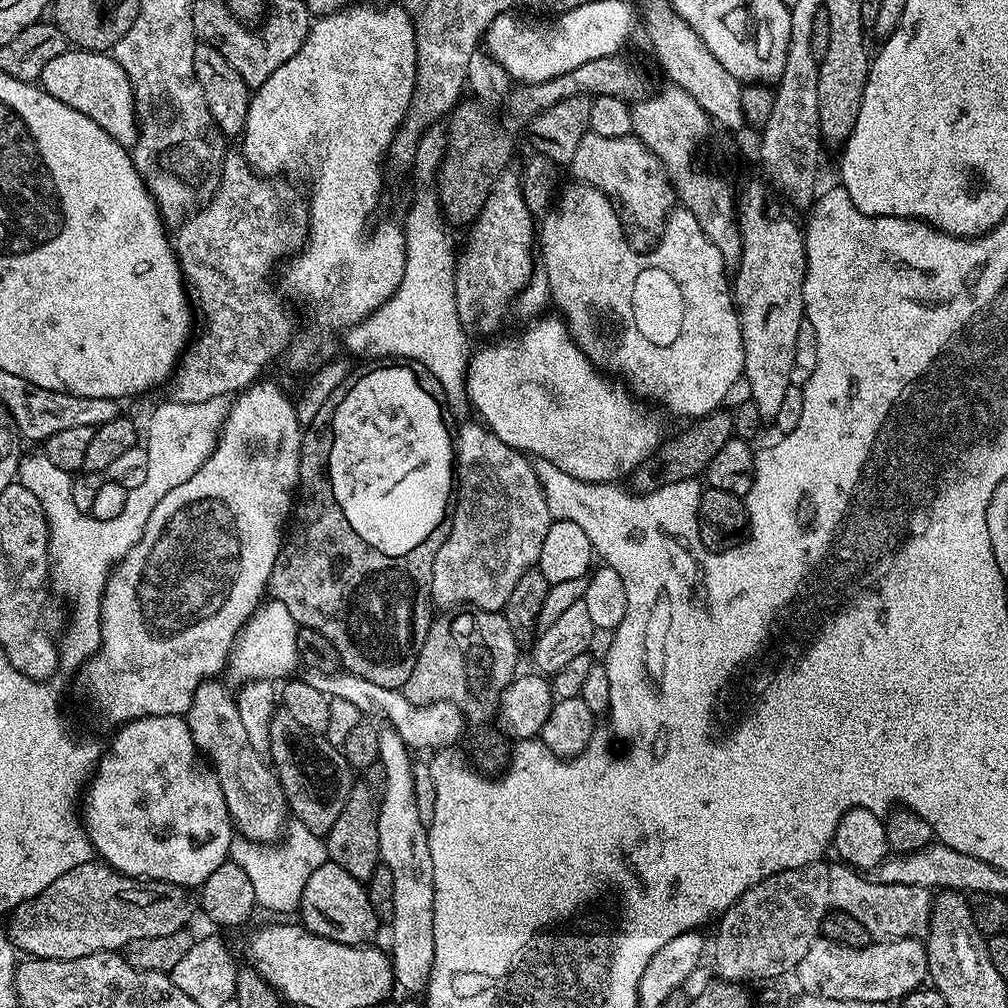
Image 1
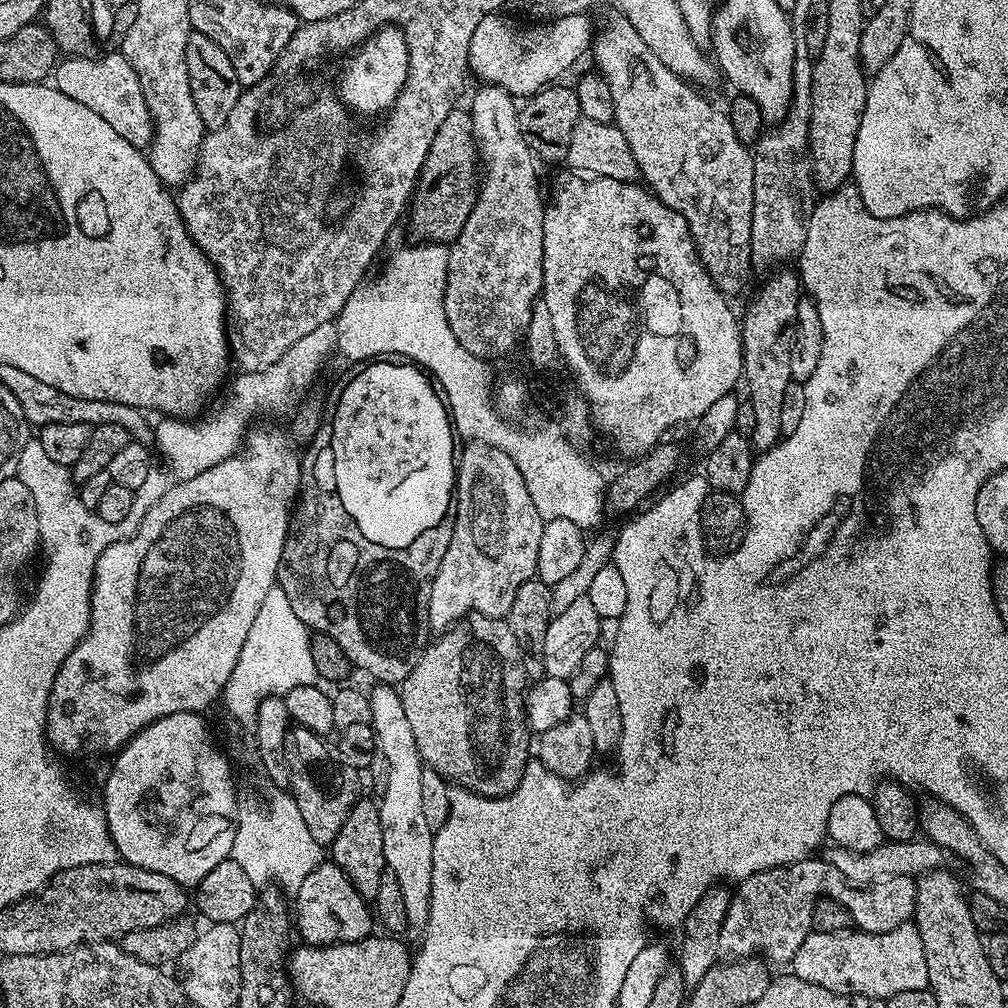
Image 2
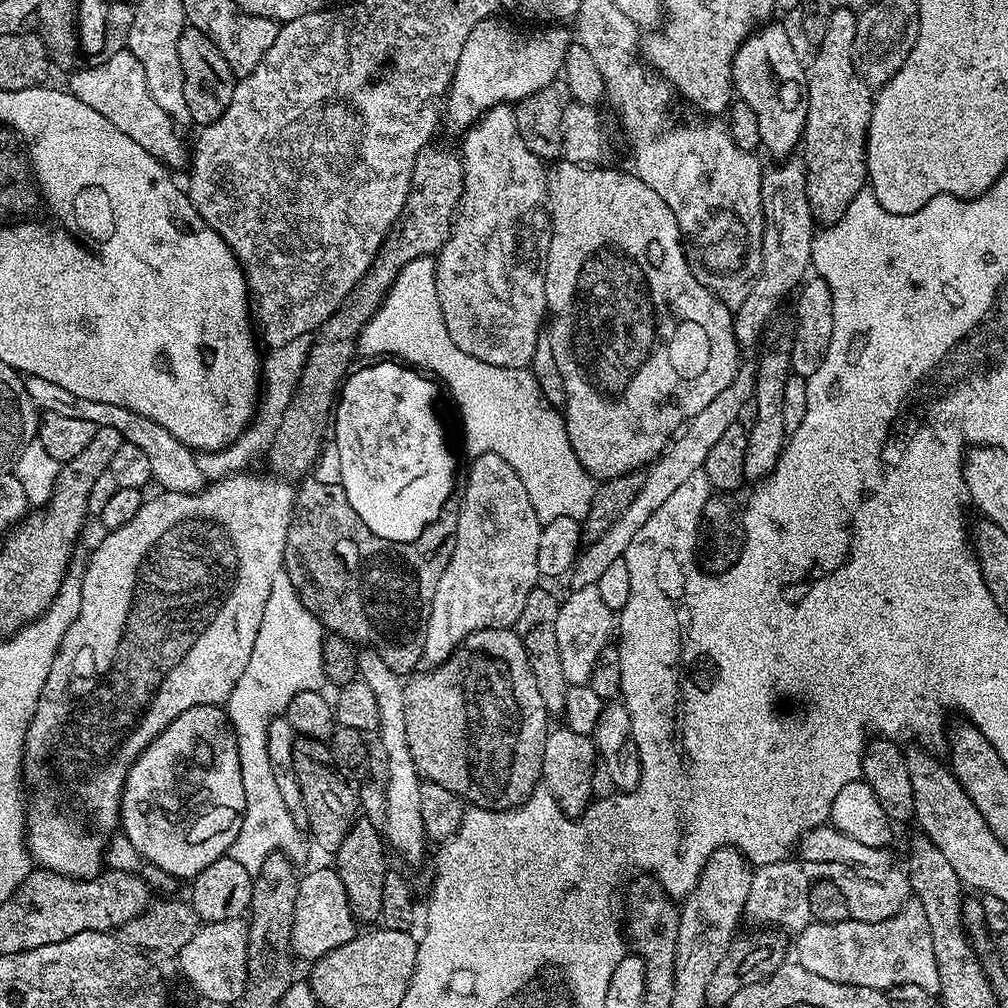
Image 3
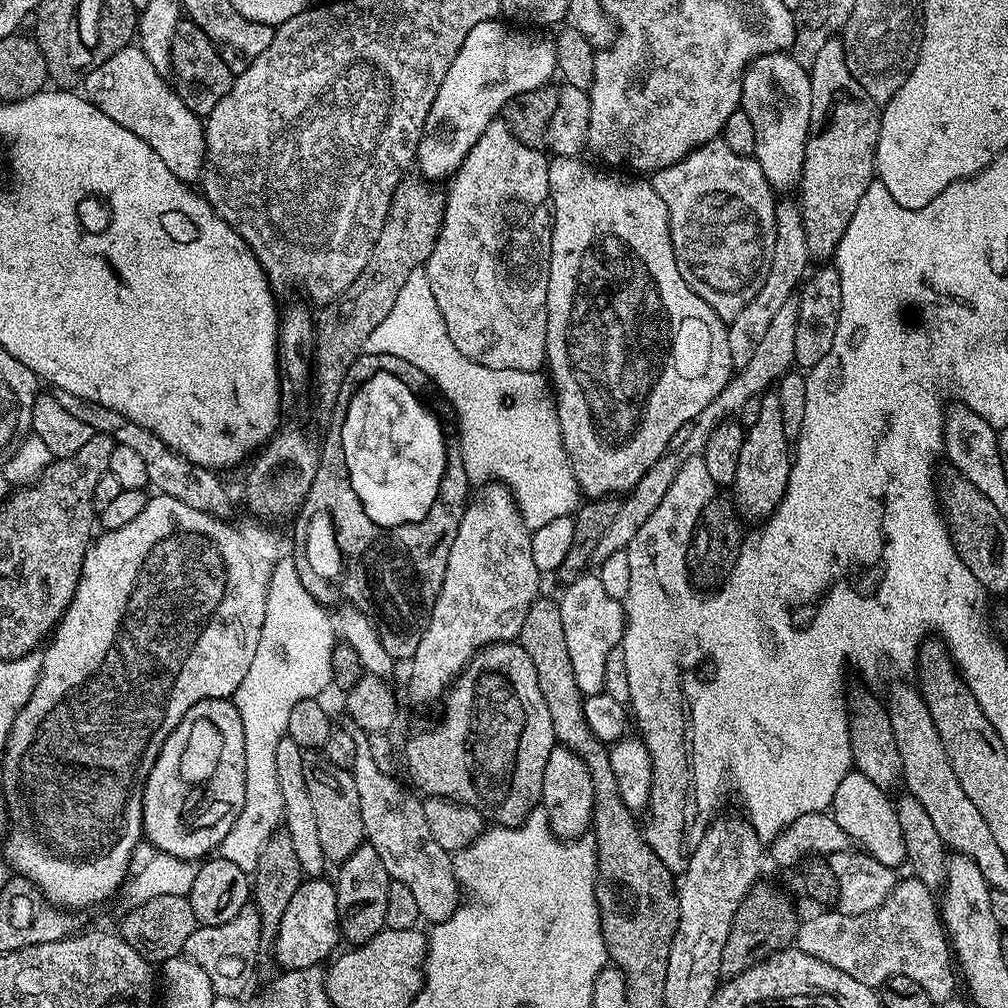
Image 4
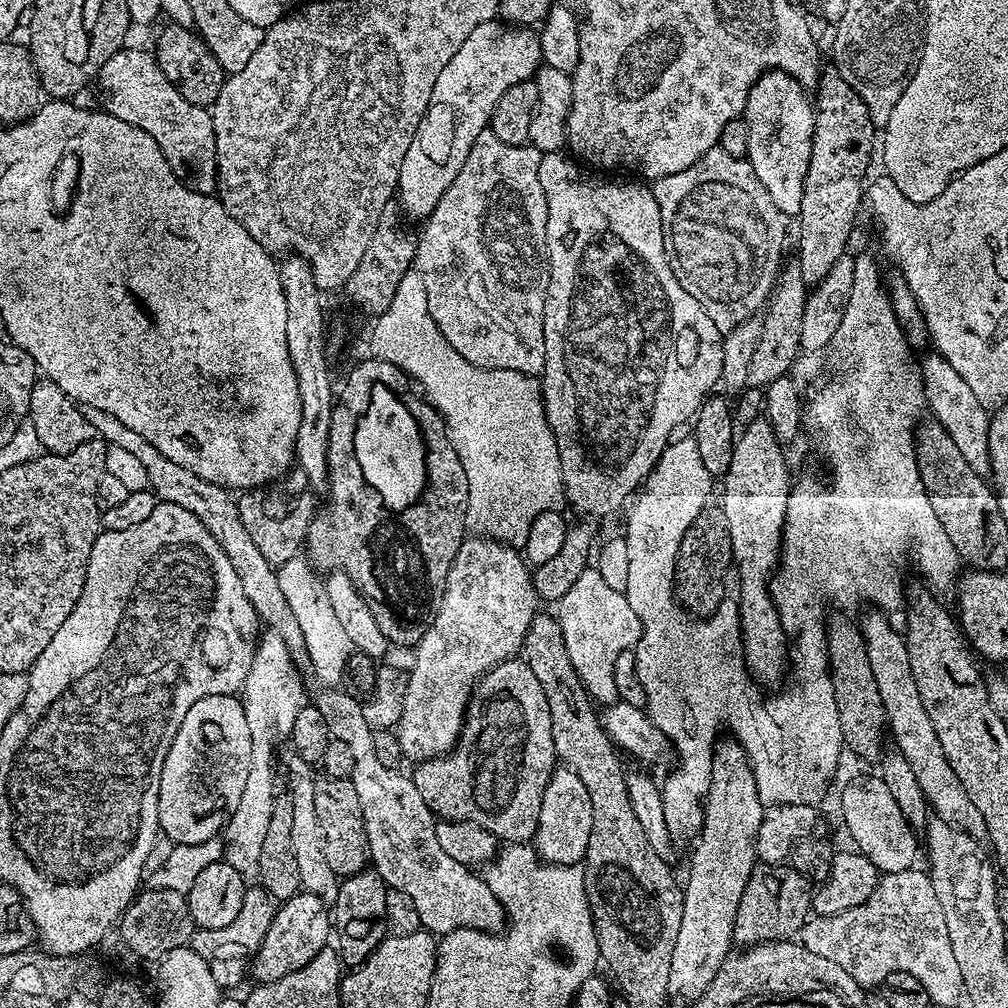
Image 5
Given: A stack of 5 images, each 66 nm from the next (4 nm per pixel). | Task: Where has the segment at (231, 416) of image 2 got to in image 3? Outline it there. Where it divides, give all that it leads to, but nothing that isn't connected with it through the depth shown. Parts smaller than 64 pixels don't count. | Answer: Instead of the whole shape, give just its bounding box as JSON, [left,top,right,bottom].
[196,335,313,482]

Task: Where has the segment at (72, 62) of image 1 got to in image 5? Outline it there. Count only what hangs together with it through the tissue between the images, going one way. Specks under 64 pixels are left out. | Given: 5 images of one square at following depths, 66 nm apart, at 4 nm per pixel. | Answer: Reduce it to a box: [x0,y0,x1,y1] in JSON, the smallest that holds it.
[98,46,216,186]

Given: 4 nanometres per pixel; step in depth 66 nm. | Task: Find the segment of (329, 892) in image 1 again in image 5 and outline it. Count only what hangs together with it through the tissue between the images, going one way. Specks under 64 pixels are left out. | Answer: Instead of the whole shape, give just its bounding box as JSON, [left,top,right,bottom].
[250,890,334,985]

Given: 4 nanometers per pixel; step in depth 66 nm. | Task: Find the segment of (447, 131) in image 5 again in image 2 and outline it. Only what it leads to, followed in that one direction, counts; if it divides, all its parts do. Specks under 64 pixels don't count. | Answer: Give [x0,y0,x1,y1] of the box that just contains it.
[468,12,594,98]

